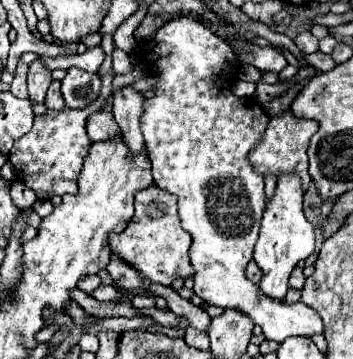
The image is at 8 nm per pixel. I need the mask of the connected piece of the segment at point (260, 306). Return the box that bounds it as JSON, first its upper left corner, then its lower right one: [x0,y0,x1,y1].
[140,17,324,343]

